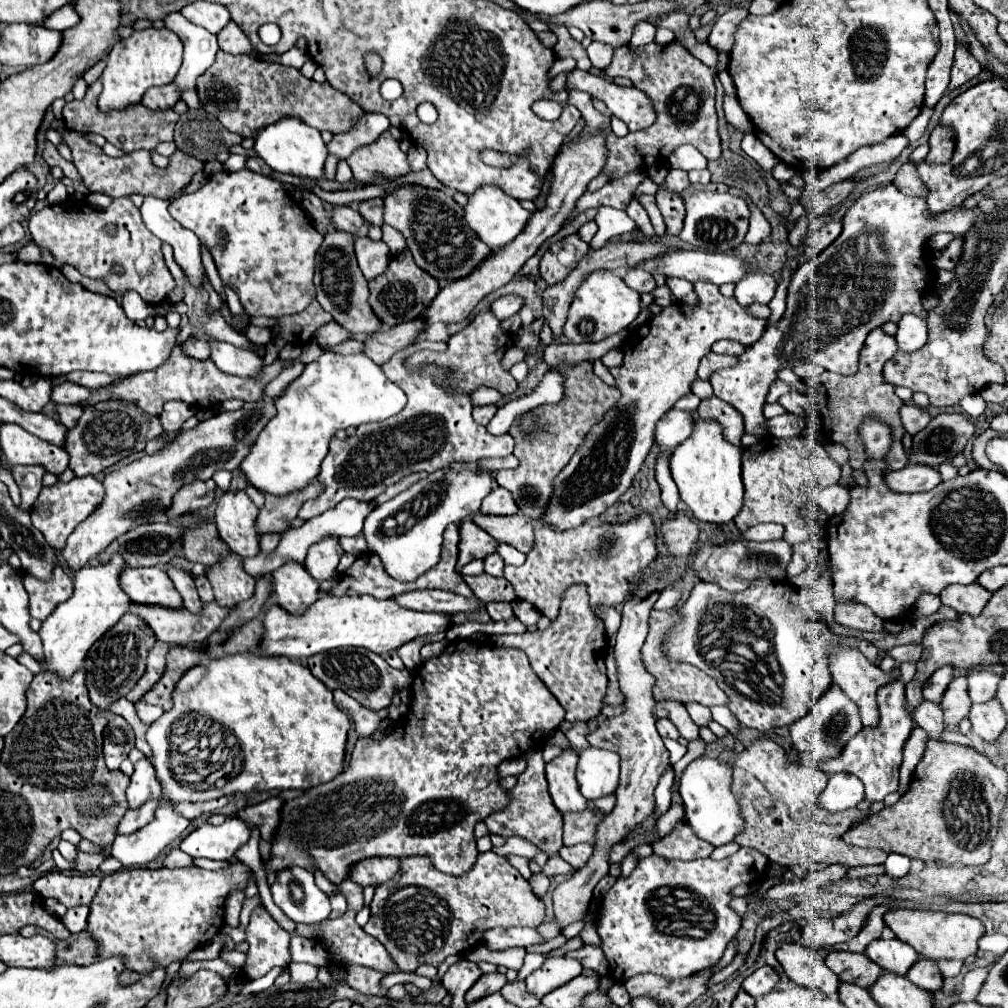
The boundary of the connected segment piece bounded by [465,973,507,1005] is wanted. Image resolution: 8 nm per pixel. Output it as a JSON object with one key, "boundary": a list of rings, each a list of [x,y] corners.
{"boundary":[[[495,973],[495,975],[481,975],[479,981],[475,983],[475,987],[471,987],[471,991],[467,991],[465,995],[465,1003],[469,1005],[469,1001],[477,1001],[477,999],[483,999],[491,993],[497,993],[503,985],[507,983],[505,975],[503,973]]]}

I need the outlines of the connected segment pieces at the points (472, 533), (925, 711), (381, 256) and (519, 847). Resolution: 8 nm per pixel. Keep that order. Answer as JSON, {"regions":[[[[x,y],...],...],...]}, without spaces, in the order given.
{"regions":[[[[473,521],[461,523],[461,541],[459,541],[459,561],[457,571],[461,571],[463,565],[467,565],[471,559],[485,559],[487,555],[497,551],[499,541],[485,533],[481,527],[477,527]]],[[[921,703],[919,711],[915,711],[913,719],[919,723],[921,729],[927,731],[929,739],[935,741],[943,741],[943,731],[945,731],[945,723],[943,723],[943,711],[937,703]]],[[[369,237],[355,239],[355,255],[367,281],[383,275],[391,261],[389,247],[383,241],[371,241]]],[[[511,837],[507,839],[507,843],[499,849],[491,849],[495,855],[499,857],[507,857],[507,855],[521,855],[521,857],[535,857],[539,853],[539,849],[533,843],[527,843],[527,839],[519,839],[519,837]]]]}

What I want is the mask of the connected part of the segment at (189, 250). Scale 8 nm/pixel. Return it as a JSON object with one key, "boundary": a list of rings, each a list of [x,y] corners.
{"boundary":[[[145,197],[145,203],[141,207],[143,221],[153,235],[173,247],[173,259],[179,269],[189,277],[191,285],[203,287],[207,273],[201,263],[201,243],[193,231],[187,231],[185,227],[175,223],[175,219],[171,219],[167,207],[169,201]]]}

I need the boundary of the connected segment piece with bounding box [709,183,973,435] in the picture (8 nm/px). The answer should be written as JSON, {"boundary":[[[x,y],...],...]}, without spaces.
{"boundary":[[[893,183],[877,187],[871,193],[861,195],[843,217],[843,233],[831,247],[819,253],[813,261],[799,267],[787,287],[787,309],[783,317],[767,327],[759,341],[745,347],[739,355],[735,367],[717,369],[711,375],[711,385],[715,395],[729,405],[733,405],[745,419],[745,433],[763,435],[763,431],[755,431],[759,423],[763,423],[763,403],[765,395],[773,381],[777,381],[777,373],[785,367],[793,369],[799,363],[817,363],[831,373],[853,375],[859,367],[859,353],[863,349],[865,337],[871,329],[881,327],[885,321],[897,321],[907,311],[917,311],[917,315],[927,317],[927,311],[921,307],[921,297],[931,287],[931,263],[927,263],[927,237],[951,231],[955,235],[963,235],[973,227],[971,209],[955,207],[945,215],[933,217],[927,211],[927,201],[919,197],[903,195]]]}

